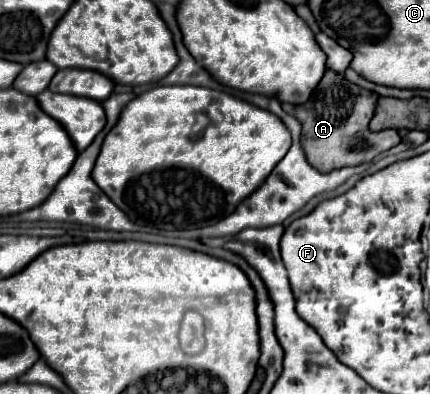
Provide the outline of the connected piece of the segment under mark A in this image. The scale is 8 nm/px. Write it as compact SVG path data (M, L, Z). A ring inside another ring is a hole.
M326 70L324 78L312 92L306 104L292 106L284 104L284 110L290 112L302 124L302 148L306 160L322 172L330 172L334 168L358 166L364 162L372 162L380 152L396 146L400 136L396 130L380 130L370 132L368 122L374 114L374 104L378 100L376 92L364 90L356 84L350 84L342 74Z

